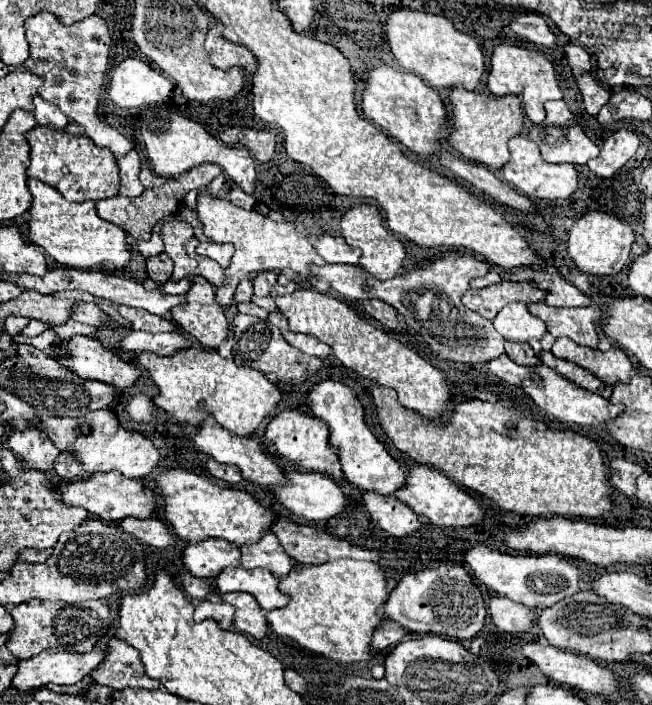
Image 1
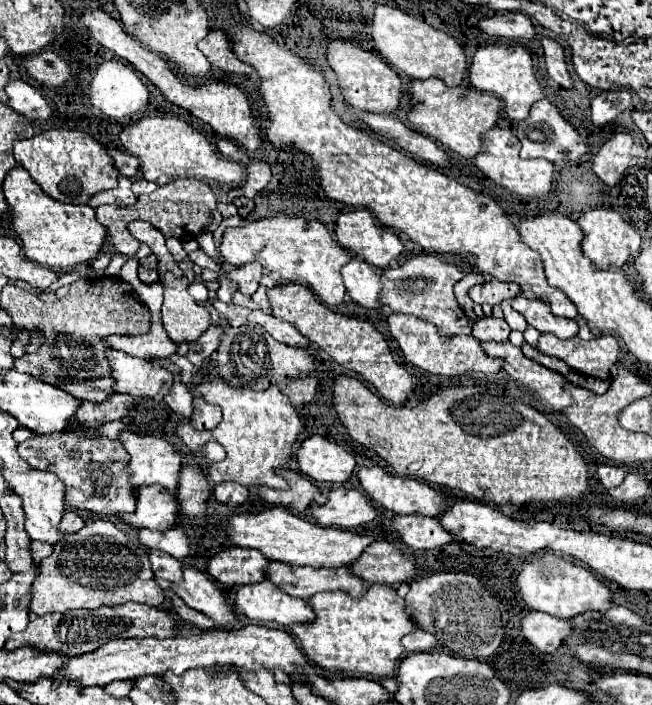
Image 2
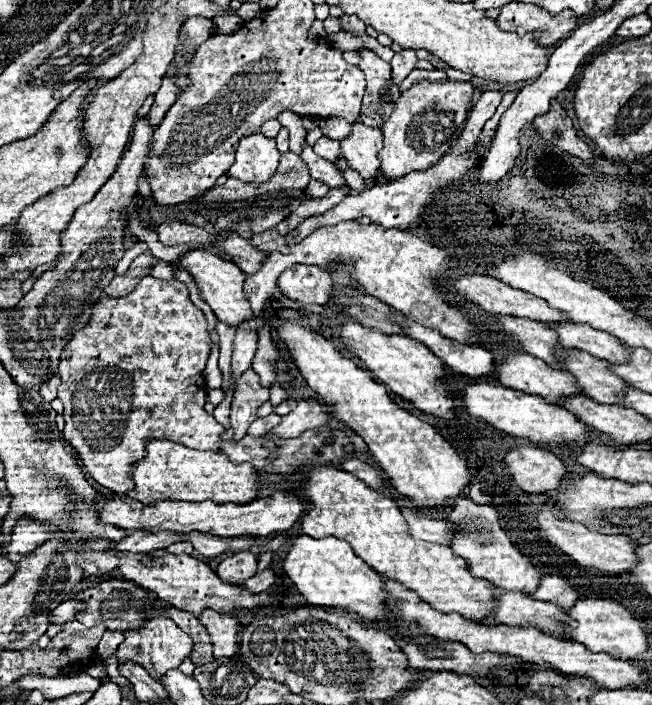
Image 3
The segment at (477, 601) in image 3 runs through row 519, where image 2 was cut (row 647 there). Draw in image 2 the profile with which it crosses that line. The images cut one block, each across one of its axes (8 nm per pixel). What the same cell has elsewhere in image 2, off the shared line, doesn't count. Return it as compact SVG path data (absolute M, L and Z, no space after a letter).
M370 584L362 598L352 598L344 590L322 592L308 598L308 604L314 608L316 618L312 622L294 624L288 632L300 642L304 654L318 666L328 670L338 670L348 676L392 676L396 662L404 656L404 646L400 644L402 636L412 632L414 622L410 614L404 610L404 600L396 594L396 590L388 584Z

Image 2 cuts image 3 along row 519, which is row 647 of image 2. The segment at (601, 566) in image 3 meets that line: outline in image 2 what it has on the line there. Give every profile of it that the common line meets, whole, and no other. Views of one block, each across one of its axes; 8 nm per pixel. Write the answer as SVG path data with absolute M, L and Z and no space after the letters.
M528 612L520 622L522 636L534 644L540 652L556 652L558 646L570 636L572 624L564 618L556 618L544 612Z

